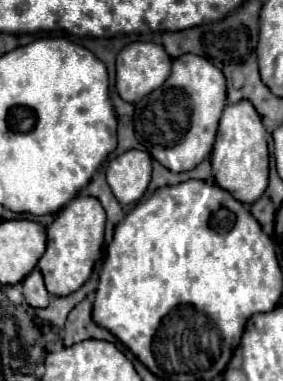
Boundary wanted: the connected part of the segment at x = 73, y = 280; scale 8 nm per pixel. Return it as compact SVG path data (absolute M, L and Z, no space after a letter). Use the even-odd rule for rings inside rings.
M75 196L47 228L47 250L39 258L37 268L43 272L47 292L53 296L67 296L79 290L91 276L95 262L101 258L105 236L105 210L93 196Z

